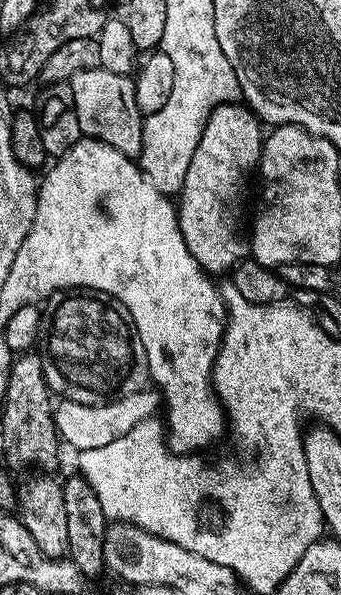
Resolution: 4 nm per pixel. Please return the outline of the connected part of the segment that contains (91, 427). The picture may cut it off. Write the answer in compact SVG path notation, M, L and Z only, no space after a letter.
M150 387L136 391L132 395L124 395L120 399L103 405L89 405L62 399L52 409L54 430L58 433L63 446L71 445L74 451L92 451L96 447L108 447L108 443L120 439L120 435L132 431L136 423L155 416L159 409L159 394Z

